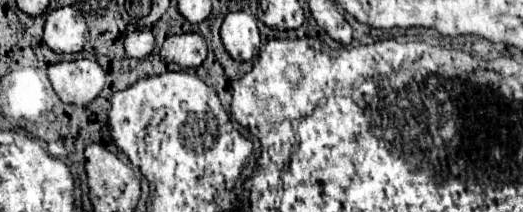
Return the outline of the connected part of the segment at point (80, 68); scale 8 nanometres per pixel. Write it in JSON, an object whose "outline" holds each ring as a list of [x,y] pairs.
{"outline":[[[76,59],[50,65],[48,79],[62,103],[84,107],[102,93],[106,73],[96,61]]]}

